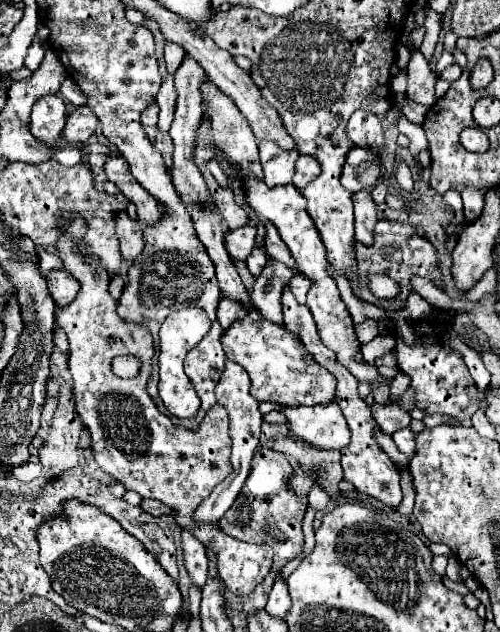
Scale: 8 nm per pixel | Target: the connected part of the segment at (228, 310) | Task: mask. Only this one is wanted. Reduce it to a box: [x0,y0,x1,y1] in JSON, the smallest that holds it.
[218,297,246,329]

